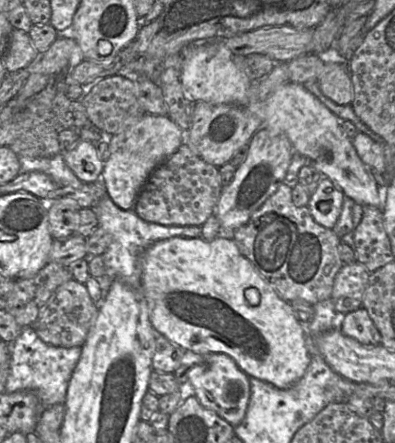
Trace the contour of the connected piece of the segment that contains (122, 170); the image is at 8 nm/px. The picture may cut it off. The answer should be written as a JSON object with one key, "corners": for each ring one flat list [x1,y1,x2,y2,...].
{"corners":[[143,114,134,124,111,136,109,157,99,182,106,194,122,210,133,210,136,199,151,173,186,140,184,133,168,116]]}

